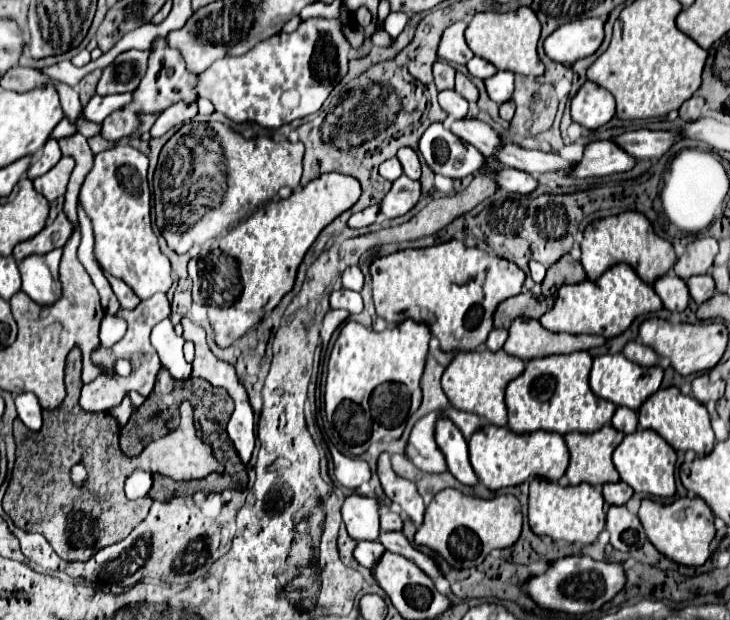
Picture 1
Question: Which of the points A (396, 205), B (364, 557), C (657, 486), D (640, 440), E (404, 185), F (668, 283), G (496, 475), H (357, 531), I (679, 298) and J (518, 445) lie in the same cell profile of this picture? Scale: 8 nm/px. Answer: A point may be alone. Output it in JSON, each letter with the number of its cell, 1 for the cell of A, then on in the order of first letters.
{"A":1,"B":2,"C":3,"D":3,"E":1,"F":4,"G":5,"H":6,"I":4,"J":5}

